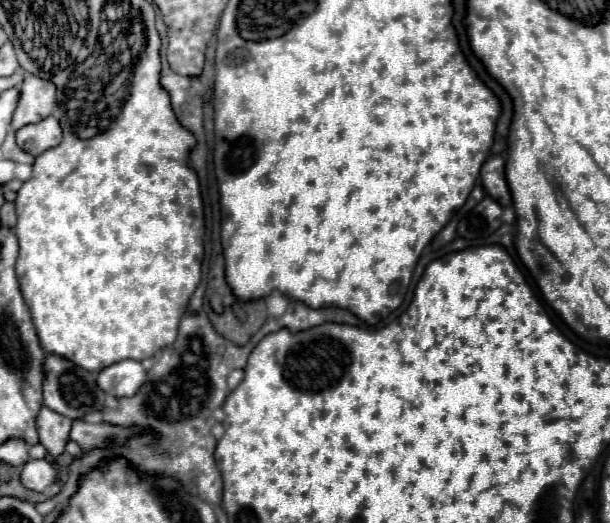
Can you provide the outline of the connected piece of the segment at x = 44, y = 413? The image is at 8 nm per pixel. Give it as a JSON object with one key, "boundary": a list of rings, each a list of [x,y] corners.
{"boundary":[[[45,406],[37,414],[39,440],[53,458],[63,452],[65,442],[69,440],[69,424],[71,424],[69,418],[61,416],[61,414],[45,408]]]}

